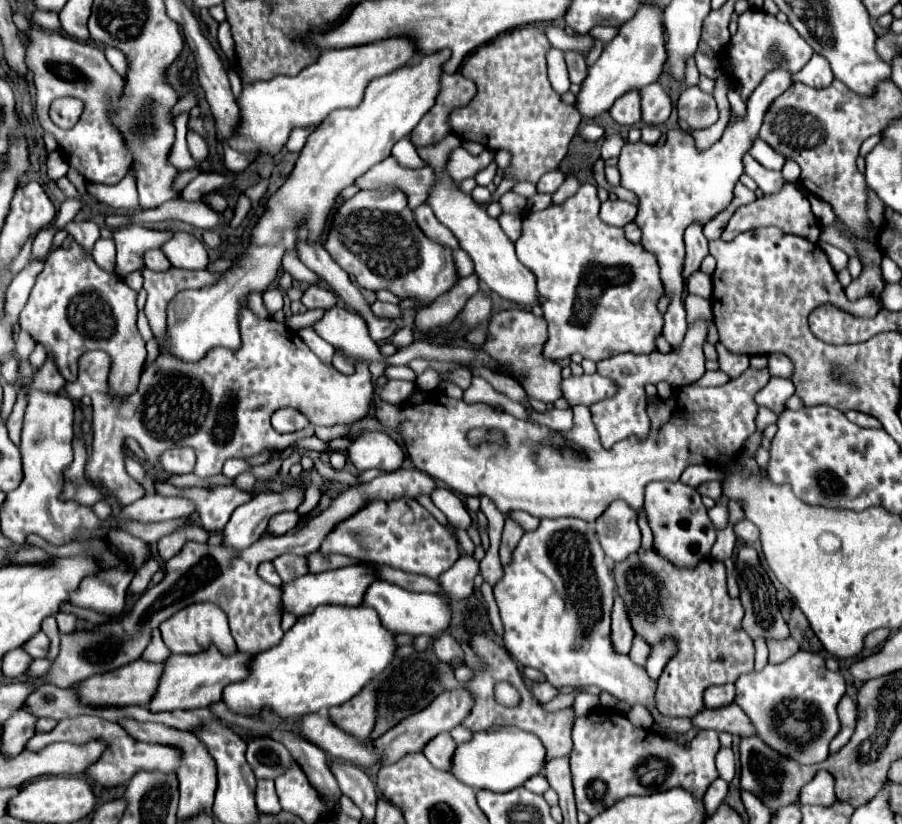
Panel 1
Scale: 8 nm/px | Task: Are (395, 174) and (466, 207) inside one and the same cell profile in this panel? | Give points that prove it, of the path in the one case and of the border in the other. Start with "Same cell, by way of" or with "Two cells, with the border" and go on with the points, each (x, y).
Two cells, with the border (427, 202), (430, 192), (433, 190), (433, 187), (435, 187), (435, 185), (438, 183), (438, 175), (435, 171), (435, 168), (432, 168), (428, 164)

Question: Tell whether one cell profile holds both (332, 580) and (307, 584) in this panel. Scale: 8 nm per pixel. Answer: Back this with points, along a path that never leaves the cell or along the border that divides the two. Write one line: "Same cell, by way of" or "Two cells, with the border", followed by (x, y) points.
Same cell, by way of (320, 585)

